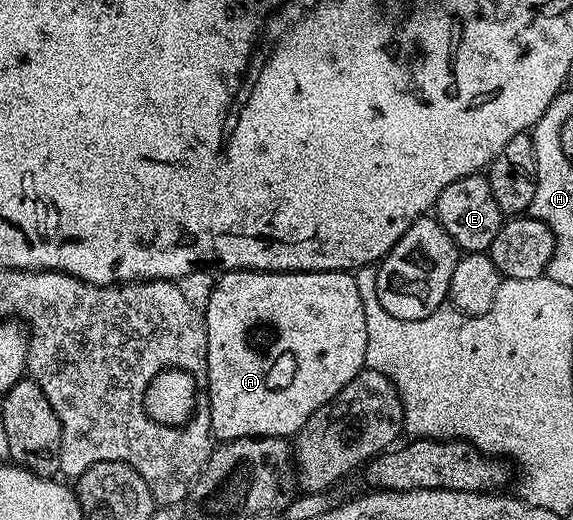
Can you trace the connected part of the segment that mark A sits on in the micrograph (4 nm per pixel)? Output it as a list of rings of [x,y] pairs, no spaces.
[[[228,270],[217,279],[210,302],[202,311],[208,327],[210,426],[217,441],[247,436],[295,437],[310,414],[326,406],[366,366],[366,310],[351,271]]]

